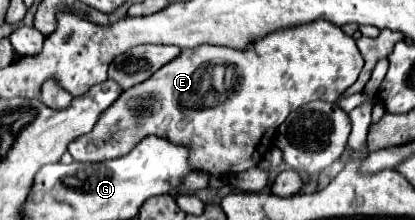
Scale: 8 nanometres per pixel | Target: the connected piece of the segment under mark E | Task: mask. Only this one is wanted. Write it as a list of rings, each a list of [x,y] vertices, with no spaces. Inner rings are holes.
[[[326,20],[300,24],[298,28],[280,28],[262,40],[246,44],[246,48],[218,48],[202,44],[202,48],[182,50],[170,64],[164,64],[150,80],[128,88],[118,100],[102,112],[98,124],[86,136],[78,136],[68,144],[68,152],[76,162],[98,162],[118,158],[138,140],[154,134],[164,140],[190,148],[190,168],[214,176],[230,176],[256,166],[256,158],[264,148],[264,138],[272,136],[286,116],[312,100],[336,102],[356,80],[362,70],[362,54],[352,36],[346,36],[338,26]]]

